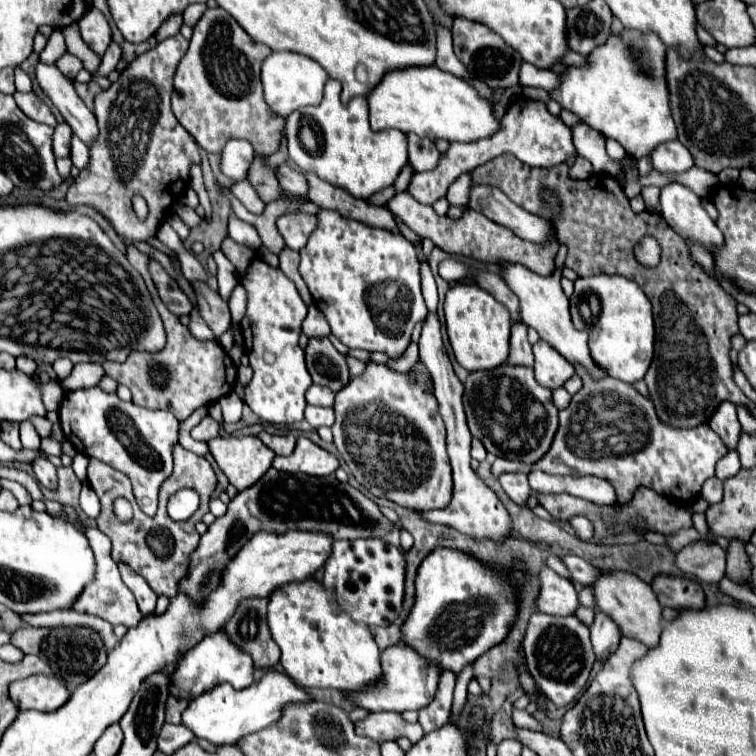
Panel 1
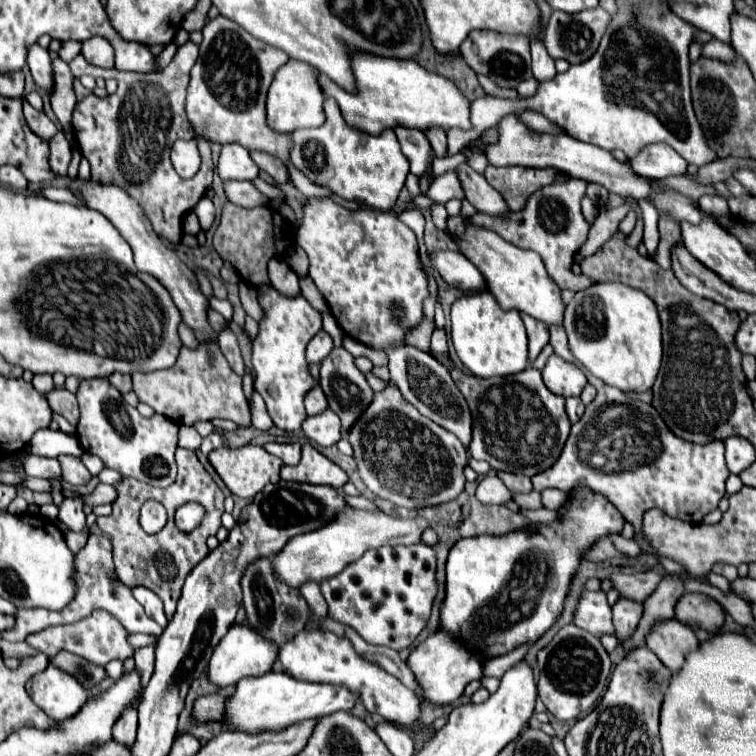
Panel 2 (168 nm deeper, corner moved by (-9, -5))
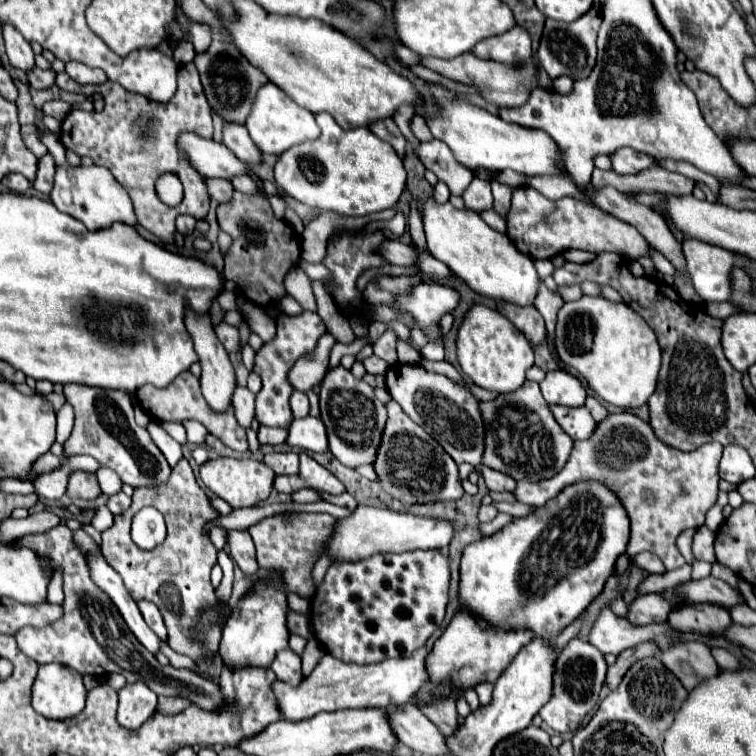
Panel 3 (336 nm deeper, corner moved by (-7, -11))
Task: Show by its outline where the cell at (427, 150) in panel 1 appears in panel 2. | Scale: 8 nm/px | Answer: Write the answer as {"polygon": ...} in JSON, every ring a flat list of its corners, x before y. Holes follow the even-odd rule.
{"polygon":[[393,129,399,143,401,143,401,151,407,157,409,165,411,165,411,173,413,175,425,175,427,171,427,161,429,161,429,153,431,153,431,143,427,141,425,133,419,129]]}

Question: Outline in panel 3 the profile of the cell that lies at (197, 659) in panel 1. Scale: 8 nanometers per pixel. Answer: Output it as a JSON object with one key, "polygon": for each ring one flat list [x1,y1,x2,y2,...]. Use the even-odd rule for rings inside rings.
{"polygon":[[267,579,267,585,261,585,261,589,253,589,247,597,239,601,239,605,233,609,229,621,223,627,223,637,219,643,219,655,229,669,241,669,241,667,269,667,275,659,277,651,287,647,289,631,285,625,285,589,279,579]]}

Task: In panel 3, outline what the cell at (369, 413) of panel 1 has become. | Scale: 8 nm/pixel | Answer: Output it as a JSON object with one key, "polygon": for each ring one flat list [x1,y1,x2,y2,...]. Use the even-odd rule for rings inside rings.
{"polygon":[[397,401,387,405,387,423,381,435,381,447,377,449,373,469,377,473,377,483,393,499,415,505,415,503,435,503,435,501,457,501,461,499,463,485,459,479,459,469,445,449,417,423,413,423,399,407]]}

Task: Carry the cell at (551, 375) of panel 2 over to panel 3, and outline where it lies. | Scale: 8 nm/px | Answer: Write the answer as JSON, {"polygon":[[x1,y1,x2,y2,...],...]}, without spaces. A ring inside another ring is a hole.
{"polygon":[[563,369,547,373,547,377,541,381,541,393,547,403,565,407,581,407,587,397,587,391,581,381]]}

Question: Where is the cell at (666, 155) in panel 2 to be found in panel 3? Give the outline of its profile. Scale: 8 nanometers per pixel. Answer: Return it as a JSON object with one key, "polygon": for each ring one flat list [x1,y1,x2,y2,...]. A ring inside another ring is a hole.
{"polygon":[[629,147,613,153,611,161,613,161,613,171,617,171,619,175,635,175,637,171,645,171,645,169,657,165,655,157,651,157,647,153,633,151]]}

